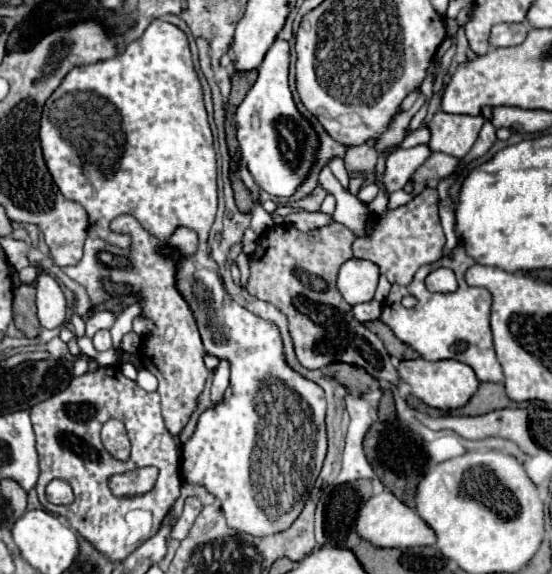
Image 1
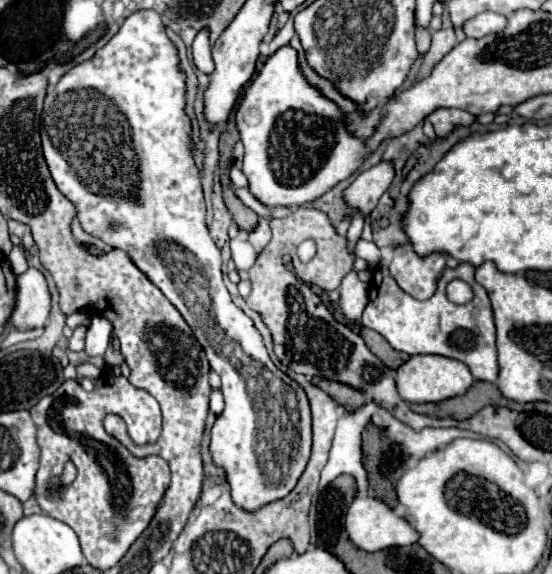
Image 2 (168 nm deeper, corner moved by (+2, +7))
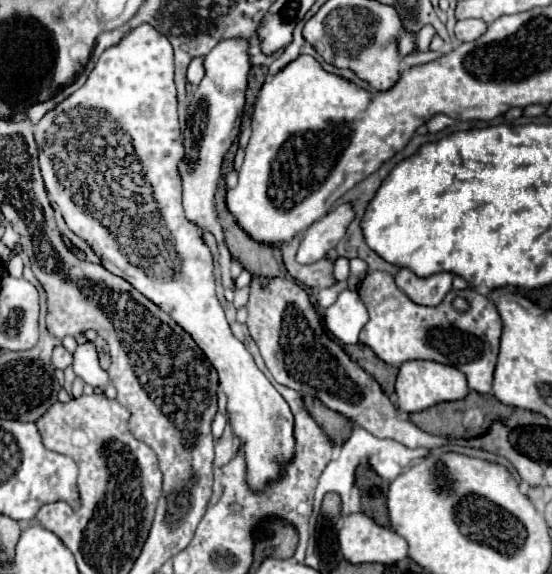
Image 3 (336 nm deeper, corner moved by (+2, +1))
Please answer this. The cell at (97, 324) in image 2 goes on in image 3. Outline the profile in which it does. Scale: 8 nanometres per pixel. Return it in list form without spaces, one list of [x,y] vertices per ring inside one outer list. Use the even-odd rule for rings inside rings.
[[[92,342],[78,344],[78,348],[74,352],[72,366],[74,366],[76,376],[80,376],[86,384],[90,384],[94,388],[106,388],[108,386],[108,372],[100,368],[98,350]]]

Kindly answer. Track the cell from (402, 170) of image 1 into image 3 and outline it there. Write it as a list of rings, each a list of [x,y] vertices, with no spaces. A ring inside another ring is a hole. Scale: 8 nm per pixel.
[[[350,202],[334,206],[324,218],[314,222],[306,230],[296,260],[300,264],[310,264],[316,262],[318,258],[324,258],[344,238],[352,220],[354,220],[354,208]]]

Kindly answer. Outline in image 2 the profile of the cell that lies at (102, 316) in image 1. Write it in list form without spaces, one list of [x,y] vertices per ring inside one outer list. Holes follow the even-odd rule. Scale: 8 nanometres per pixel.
[[[84,326],[76,328],[74,334],[72,334],[72,338],[68,338],[68,348],[72,352],[82,352],[84,350],[84,336],[86,336],[86,328]]]

